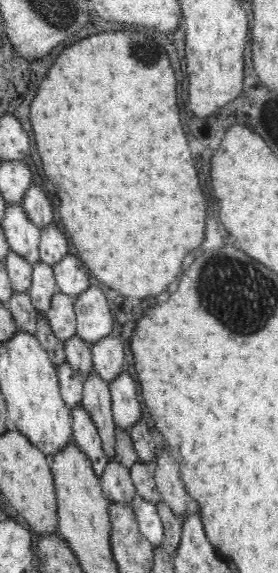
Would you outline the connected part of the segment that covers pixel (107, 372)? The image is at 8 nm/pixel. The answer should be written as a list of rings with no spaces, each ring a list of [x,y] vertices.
[[[114,335],[104,337],[91,348],[91,354],[93,369],[104,383],[114,383],[122,375],[126,353],[124,353],[124,343],[118,337]]]

